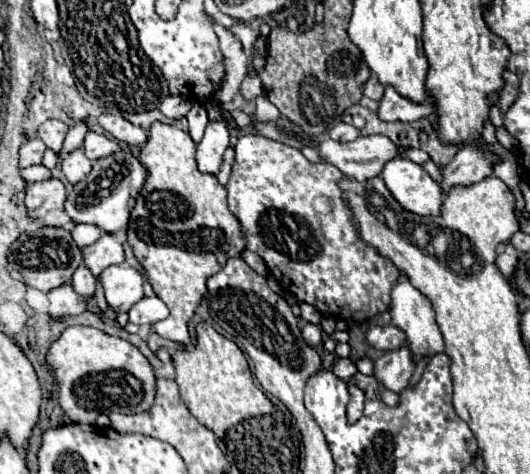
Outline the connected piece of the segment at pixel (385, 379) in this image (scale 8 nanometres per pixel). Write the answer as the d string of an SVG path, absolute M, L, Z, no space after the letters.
M402 346L400 350L394 352L384 352L376 362L374 362L374 372L372 376L378 380L378 384L382 384L386 390L392 390L396 394L400 394L408 382L410 376L414 372L414 364L410 360L410 352L406 346Z

